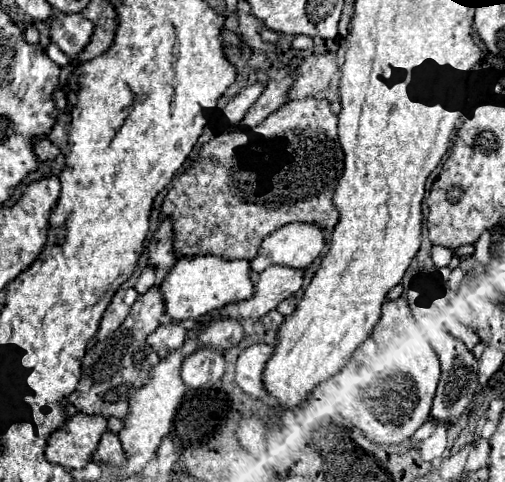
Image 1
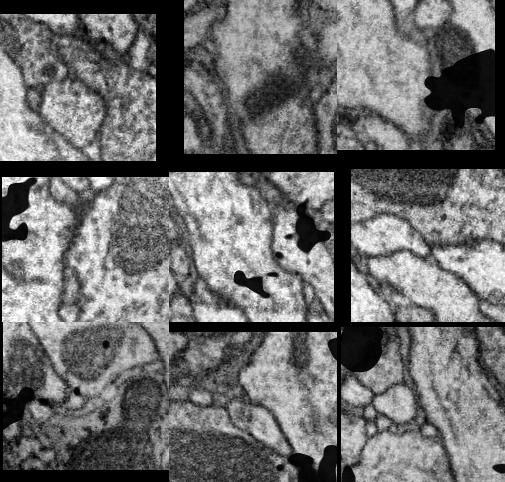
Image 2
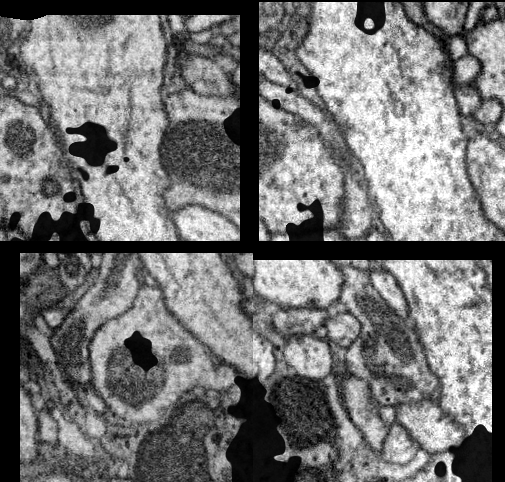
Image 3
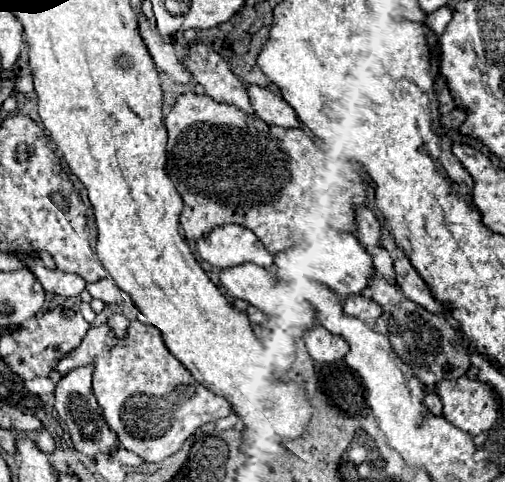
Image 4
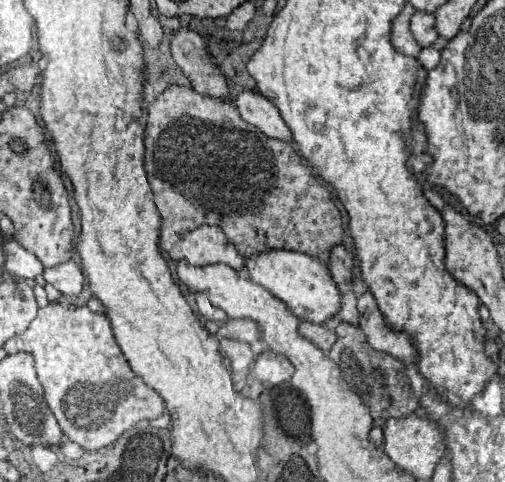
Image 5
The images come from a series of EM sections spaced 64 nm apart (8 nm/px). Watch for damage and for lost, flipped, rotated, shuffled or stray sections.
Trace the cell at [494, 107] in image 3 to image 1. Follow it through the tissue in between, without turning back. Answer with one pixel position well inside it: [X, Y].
[45, 151]

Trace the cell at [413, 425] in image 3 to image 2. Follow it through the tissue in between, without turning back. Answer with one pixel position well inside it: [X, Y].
[76, 112]

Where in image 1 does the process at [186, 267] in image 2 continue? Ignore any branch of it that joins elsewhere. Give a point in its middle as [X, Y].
[159, 249]

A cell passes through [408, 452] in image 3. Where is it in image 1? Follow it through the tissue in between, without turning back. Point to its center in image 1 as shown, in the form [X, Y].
[109, 449]

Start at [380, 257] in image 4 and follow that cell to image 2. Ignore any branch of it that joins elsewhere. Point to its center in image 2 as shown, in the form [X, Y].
[181, 306]

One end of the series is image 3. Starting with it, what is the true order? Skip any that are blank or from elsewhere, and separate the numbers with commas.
3, 1, 4, 5, 2

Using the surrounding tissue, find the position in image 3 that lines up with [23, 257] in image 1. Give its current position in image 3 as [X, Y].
[504, 226]

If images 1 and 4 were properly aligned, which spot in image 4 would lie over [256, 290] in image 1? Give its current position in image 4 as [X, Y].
[265, 282]

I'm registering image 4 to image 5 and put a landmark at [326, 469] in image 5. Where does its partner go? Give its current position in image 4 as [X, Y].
[392, 440]

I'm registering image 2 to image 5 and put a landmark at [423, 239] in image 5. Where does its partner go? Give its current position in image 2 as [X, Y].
[249, 221]

